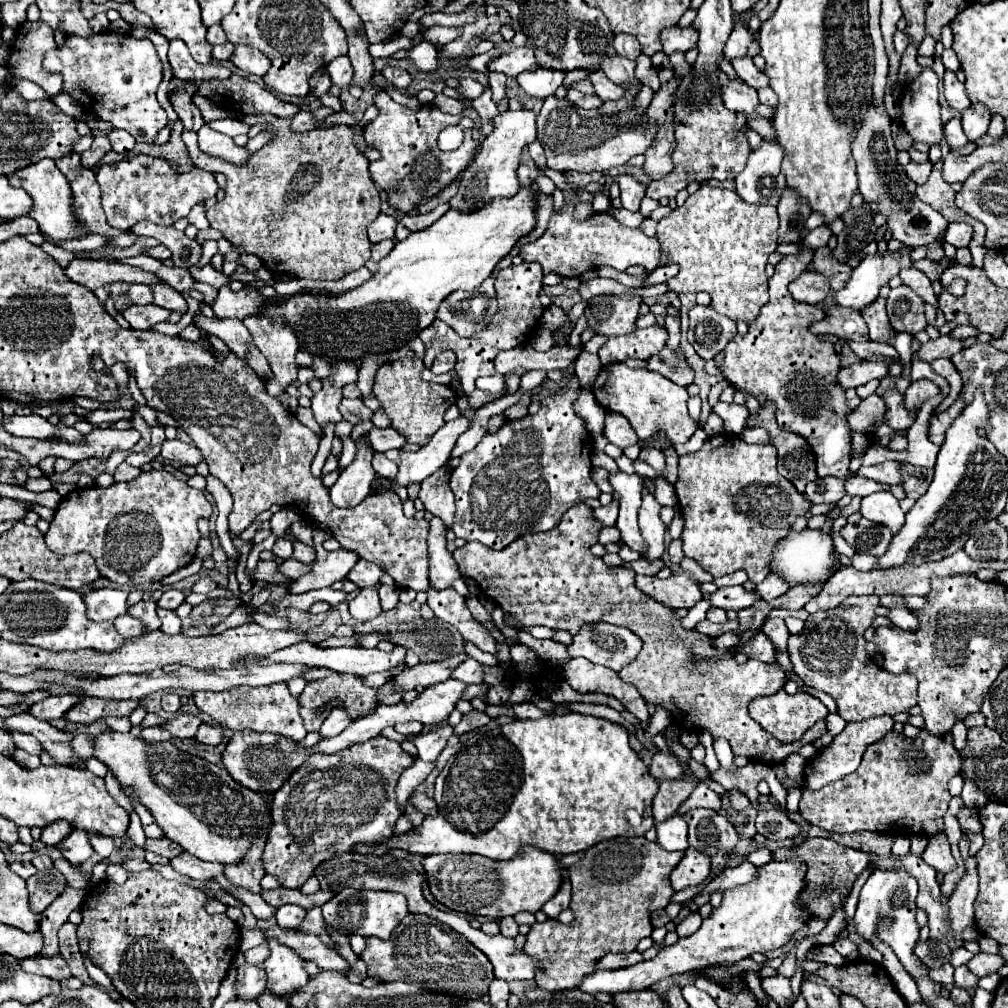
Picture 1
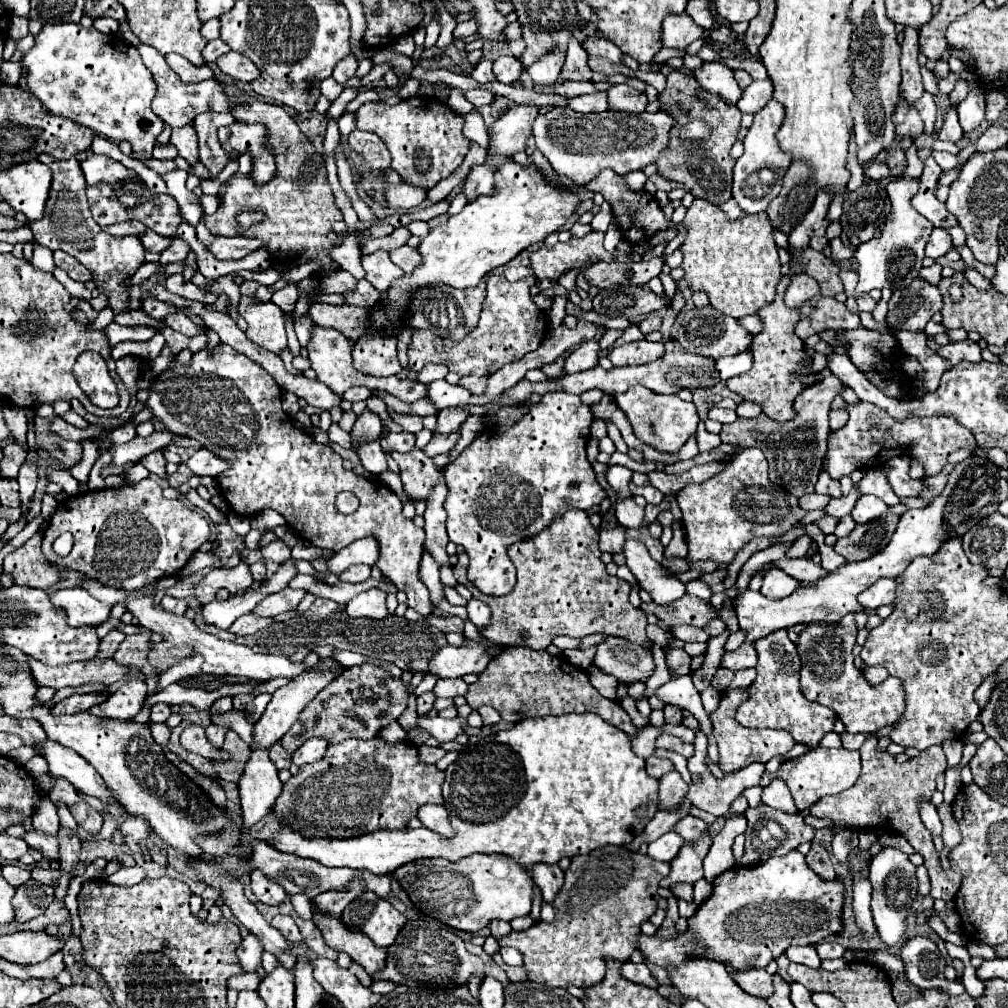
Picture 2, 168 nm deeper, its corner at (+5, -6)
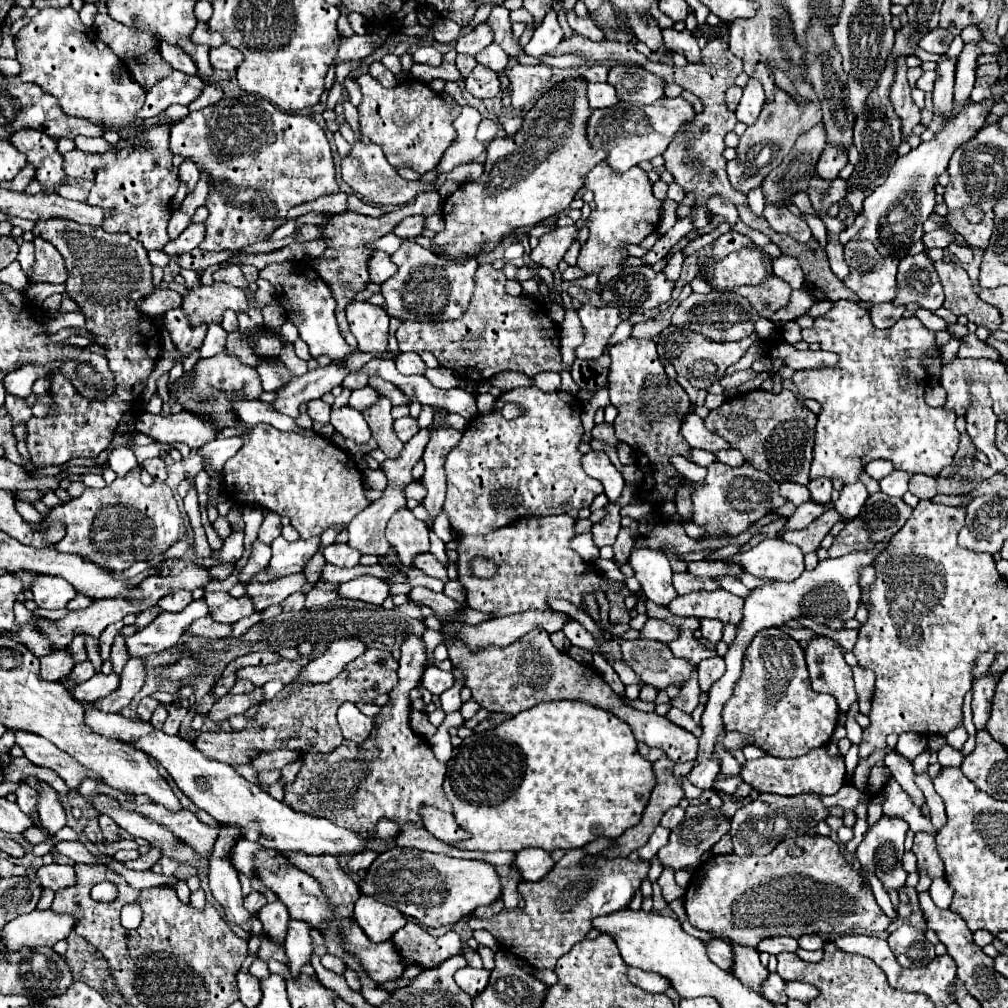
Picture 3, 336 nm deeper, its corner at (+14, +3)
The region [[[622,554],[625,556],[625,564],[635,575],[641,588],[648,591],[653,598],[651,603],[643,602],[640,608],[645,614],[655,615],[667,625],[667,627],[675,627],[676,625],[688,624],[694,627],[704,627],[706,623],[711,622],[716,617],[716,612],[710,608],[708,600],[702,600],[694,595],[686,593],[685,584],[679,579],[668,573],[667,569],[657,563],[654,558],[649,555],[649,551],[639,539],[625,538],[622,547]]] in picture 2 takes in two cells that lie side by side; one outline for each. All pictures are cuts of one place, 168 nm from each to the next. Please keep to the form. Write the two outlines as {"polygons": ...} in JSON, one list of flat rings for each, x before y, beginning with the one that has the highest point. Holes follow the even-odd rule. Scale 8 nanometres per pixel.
{"polygons":[[[625,538,622,554,625,556,625,564,635,575,638,584,651,594,655,604,671,604,685,594,685,584,669,574,667,569,649,555,643,541]],[[686,592,671,604,658,605,655,601,643,602,640,608,645,614,657,616,670,628,681,624,702,628,716,617,716,612,710,608,708,600,702,600]]]}

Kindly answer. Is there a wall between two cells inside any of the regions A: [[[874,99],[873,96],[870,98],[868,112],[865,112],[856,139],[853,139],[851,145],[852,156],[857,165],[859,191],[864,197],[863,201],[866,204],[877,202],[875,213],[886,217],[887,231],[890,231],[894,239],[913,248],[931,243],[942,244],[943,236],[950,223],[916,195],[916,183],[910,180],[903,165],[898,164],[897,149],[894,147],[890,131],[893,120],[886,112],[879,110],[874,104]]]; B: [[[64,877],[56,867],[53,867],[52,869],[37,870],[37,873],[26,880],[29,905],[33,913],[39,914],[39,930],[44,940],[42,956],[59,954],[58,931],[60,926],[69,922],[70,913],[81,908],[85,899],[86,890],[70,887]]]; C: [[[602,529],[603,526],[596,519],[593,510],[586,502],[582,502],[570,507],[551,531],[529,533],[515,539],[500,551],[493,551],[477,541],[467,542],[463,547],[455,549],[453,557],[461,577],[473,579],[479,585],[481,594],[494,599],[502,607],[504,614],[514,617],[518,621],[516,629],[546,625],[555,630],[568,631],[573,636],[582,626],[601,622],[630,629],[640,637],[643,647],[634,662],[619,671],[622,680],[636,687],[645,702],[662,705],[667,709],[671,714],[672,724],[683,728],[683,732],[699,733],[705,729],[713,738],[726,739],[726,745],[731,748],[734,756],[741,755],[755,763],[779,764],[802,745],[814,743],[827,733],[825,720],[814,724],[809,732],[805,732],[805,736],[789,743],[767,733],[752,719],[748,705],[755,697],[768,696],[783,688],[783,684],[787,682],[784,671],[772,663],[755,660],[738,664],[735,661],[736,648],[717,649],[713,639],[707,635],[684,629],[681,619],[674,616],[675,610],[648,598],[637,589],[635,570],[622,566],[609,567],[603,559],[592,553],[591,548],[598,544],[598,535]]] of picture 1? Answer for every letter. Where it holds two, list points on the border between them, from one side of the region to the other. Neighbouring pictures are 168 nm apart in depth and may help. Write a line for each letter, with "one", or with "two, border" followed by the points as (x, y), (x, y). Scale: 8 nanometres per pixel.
A: one
B: two, border (67, 884), (52, 900), (39, 914)
C: one

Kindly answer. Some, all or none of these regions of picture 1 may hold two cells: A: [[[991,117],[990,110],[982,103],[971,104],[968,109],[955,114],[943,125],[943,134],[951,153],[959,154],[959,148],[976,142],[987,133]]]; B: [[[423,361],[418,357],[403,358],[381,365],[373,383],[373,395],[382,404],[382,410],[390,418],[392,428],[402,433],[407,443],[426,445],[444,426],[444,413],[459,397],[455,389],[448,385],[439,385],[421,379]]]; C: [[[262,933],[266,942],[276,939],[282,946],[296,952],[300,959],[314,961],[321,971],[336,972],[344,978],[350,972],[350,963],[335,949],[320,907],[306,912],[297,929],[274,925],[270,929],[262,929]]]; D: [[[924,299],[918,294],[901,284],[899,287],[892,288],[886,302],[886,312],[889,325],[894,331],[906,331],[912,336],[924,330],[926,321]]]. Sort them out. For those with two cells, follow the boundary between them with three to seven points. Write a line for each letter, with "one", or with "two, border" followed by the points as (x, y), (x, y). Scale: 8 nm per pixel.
A: two, border (959, 114), (963, 133), (969, 141)
B: one
C: two, border (296, 929), (312, 932), (334, 948)
D: one

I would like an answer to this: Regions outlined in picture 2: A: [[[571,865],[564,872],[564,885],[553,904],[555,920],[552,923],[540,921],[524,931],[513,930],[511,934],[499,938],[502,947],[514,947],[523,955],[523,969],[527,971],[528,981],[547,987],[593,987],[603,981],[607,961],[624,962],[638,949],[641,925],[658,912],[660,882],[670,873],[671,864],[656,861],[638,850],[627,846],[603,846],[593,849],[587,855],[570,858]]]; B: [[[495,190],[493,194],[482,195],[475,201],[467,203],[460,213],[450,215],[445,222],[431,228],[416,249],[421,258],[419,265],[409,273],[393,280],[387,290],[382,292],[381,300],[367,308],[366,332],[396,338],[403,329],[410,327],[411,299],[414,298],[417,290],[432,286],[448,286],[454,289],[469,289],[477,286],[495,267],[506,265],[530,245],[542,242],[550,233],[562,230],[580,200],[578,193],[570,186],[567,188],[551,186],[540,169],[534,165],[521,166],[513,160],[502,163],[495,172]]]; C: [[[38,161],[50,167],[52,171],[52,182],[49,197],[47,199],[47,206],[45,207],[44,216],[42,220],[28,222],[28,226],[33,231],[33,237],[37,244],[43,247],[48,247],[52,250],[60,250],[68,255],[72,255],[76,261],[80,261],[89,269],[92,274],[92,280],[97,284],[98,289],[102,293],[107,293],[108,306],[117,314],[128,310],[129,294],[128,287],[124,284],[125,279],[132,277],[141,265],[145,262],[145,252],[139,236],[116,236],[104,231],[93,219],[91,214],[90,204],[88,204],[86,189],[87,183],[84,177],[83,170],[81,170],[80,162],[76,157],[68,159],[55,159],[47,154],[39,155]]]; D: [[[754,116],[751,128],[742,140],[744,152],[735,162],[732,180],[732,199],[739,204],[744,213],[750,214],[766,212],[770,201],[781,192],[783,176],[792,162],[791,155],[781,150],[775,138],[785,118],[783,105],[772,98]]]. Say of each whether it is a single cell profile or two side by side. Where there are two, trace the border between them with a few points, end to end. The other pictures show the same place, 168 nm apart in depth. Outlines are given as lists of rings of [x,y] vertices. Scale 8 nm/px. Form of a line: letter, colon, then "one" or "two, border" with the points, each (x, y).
A: one
B: one
C: one
D: one

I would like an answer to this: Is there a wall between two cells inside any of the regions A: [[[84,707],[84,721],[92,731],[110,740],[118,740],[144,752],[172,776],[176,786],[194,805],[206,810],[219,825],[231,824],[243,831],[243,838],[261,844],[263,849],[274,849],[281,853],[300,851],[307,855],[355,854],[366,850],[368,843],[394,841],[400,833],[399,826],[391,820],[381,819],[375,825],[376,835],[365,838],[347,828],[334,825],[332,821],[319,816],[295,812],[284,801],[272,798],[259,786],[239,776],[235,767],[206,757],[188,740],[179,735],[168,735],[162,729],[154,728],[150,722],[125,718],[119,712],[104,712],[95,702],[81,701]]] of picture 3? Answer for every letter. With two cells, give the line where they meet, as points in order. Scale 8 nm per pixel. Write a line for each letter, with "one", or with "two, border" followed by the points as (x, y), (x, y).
A: one

